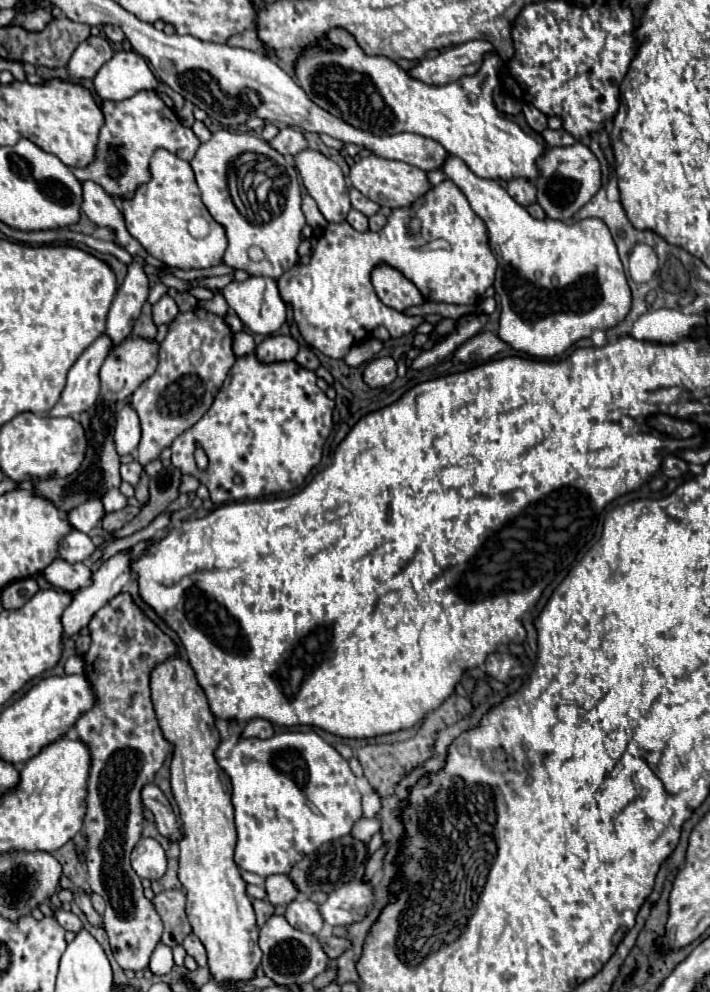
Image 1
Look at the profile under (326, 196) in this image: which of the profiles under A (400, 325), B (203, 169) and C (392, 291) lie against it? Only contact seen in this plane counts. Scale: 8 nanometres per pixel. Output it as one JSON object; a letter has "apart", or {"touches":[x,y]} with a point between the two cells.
{"A":{"touches":[336,222]},"B":{"touches":[298,174]},"C":"apart"}

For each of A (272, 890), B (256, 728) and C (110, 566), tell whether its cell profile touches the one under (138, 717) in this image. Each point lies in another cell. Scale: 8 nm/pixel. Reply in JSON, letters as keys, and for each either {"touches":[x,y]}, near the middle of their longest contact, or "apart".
{"A":"apart","B":"apart","C":{"touches":[103,606]}}

